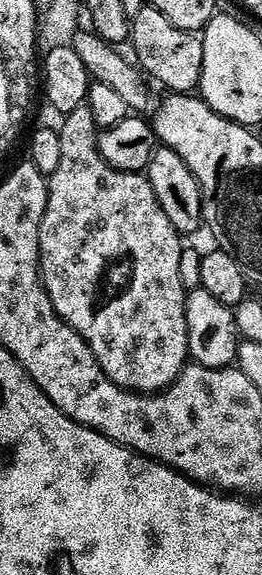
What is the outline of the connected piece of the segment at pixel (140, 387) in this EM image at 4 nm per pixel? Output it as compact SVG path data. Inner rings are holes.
M86 105L75 111L66 112L63 127L58 128L61 137L61 165L57 165L57 173L49 176L47 184L47 208L45 217L41 221L39 234L39 269L43 286L47 288L47 295L51 298L53 309L65 320L79 336L87 342L93 357L101 365L101 369L118 387L132 393L158 393L166 391L175 378L188 366L190 351L189 329L186 325L186 301L188 290L181 281L181 257L185 248L184 240L179 230L165 217L165 209L157 201L157 193L153 193L151 182L146 174L133 171L118 171L111 167L101 157L99 152L99 136L93 121L93 113L89 113Z

